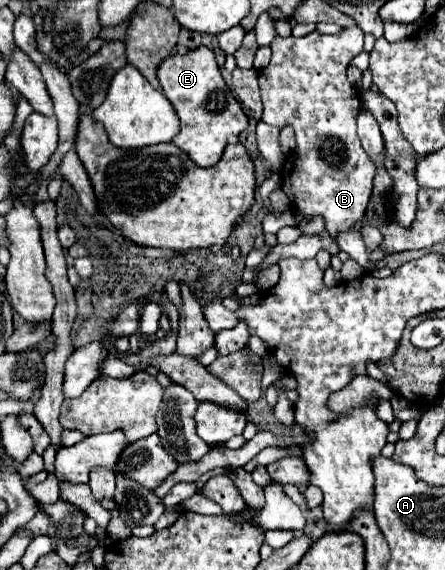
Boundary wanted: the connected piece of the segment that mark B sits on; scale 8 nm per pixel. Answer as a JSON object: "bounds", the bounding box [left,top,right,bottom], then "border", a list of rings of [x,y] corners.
{"bounds":[258,27,376,239],"border":[[[360,27],[344,29],[338,35],[322,35],[318,31],[312,31],[310,35],[300,39],[276,35],[270,43],[270,65],[258,73],[264,103],[262,121],[276,127],[292,125],[296,131],[296,149],[292,151],[292,157],[288,157],[284,163],[286,173],[282,177],[282,191],[288,195],[290,203],[294,205],[294,211],[302,217],[324,217],[326,231],[332,239],[336,239],[342,231],[354,229],[354,225],[364,217],[372,193],[372,177],[376,171],[376,165],[364,153],[356,135],[356,115],[362,111],[360,91],[352,87],[346,79],[346,67],[350,59],[362,51],[362,43],[364,33]]]}

